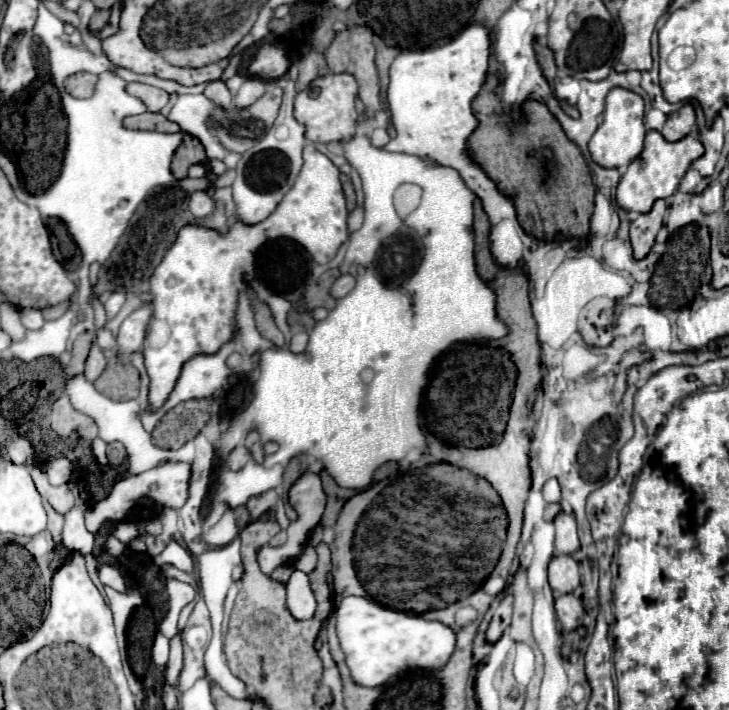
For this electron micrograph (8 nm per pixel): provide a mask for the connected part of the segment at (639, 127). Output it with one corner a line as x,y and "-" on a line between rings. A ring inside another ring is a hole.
612,88
606,96
606,108
604,108
604,120
590,138
588,150
592,154
592,160
598,162
604,168
620,168
630,164
640,152
644,144
644,100
636,92
630,92
626,88

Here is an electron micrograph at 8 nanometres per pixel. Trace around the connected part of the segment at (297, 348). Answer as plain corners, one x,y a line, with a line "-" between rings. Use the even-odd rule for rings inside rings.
296,332
290,340
290,350
294,354
302,354
306,350
306,344
308,344
308,334
306,332

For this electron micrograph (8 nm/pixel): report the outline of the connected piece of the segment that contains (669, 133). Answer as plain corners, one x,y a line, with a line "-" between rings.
684,104
678,112
668,116
668,122
662,128
662,136
670,142
676,142
680,138
684,138
686,134
692,132
696,124
696,116
694,116
694,108
690,104

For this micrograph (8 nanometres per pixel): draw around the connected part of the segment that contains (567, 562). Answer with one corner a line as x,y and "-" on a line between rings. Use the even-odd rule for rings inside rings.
566,554
554,556
550,560
550,566
548,566
548,580
550,580
552,590
558,590
562,594
574,592
580,584
578,562

